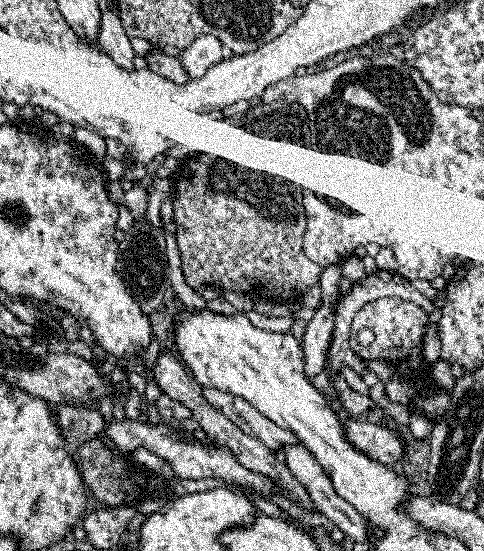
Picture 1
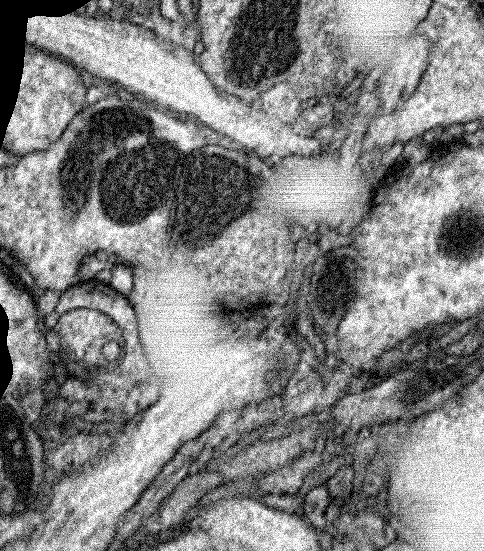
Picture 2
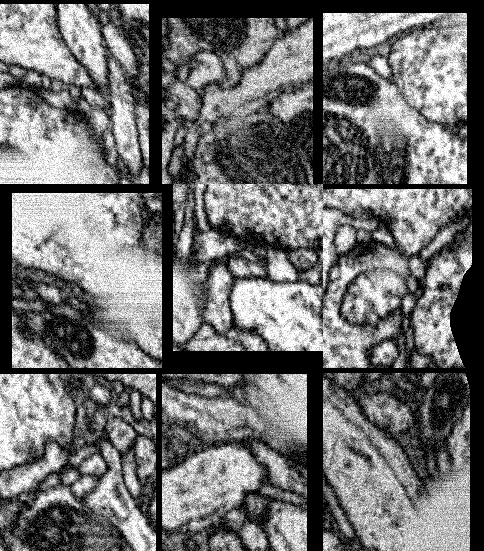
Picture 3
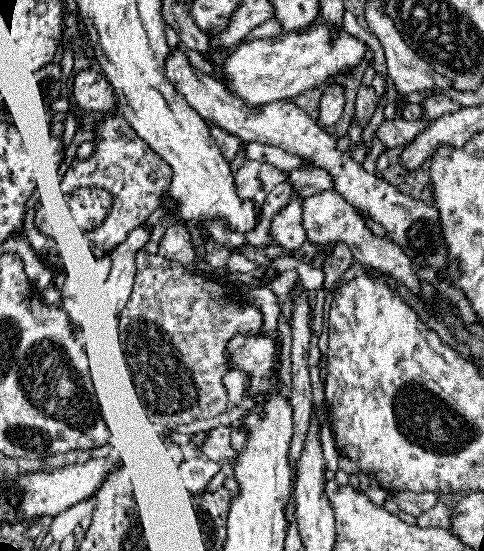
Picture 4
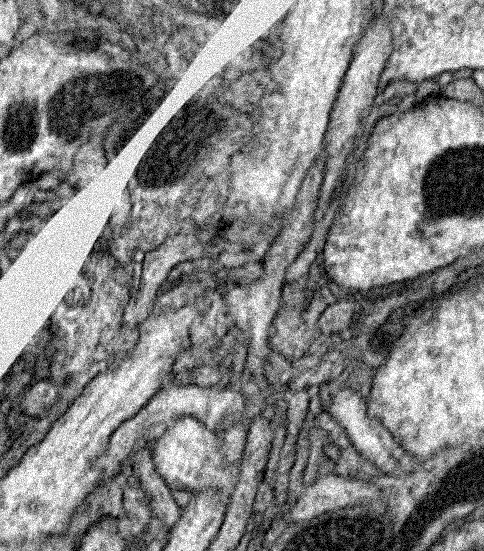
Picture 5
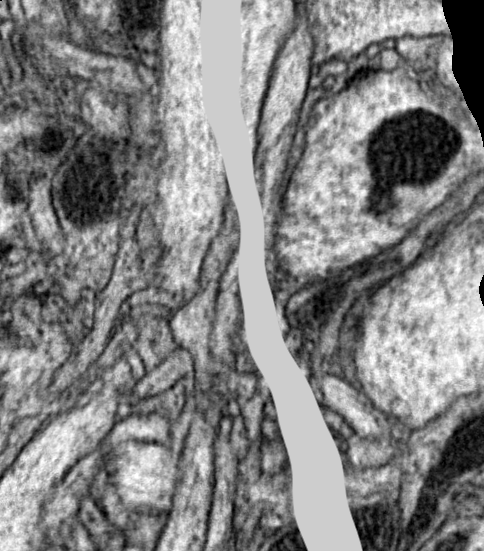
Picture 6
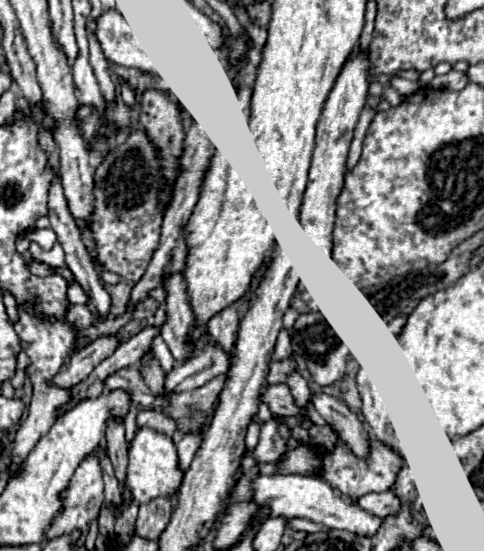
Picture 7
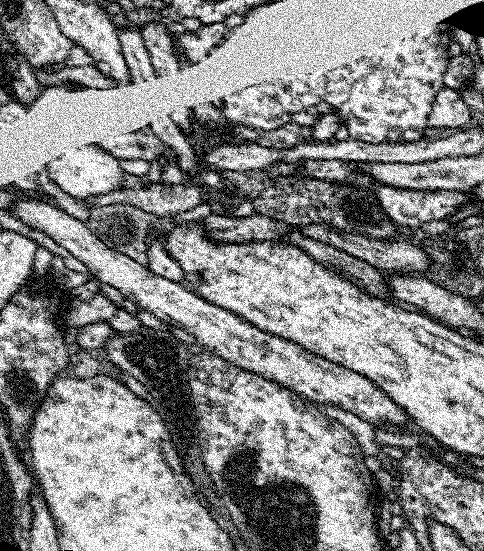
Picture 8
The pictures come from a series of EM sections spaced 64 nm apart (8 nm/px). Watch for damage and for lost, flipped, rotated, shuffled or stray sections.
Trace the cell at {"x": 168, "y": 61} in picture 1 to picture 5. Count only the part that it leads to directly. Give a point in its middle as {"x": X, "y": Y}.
{"x": 242, "y": 95}

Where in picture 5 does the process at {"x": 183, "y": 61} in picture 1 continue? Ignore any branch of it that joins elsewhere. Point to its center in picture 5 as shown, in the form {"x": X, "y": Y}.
{"x": 207, "y": 30}

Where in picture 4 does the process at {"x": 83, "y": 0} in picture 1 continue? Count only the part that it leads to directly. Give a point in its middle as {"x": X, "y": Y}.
{"x": 314, "y": 514}

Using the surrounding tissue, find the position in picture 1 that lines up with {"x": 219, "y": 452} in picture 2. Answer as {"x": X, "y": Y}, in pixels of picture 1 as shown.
{"x": 254, "y": 438}

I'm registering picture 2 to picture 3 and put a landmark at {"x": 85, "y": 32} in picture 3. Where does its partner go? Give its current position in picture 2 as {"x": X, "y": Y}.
{"x": 391, "y": 88}

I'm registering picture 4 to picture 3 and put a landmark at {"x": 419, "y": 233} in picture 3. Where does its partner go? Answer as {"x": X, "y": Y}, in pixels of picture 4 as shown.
{"x": 4, "y": 269}

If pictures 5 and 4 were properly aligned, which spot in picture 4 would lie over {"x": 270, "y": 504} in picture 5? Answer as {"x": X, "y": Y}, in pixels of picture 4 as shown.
{"x": 361, "y": 45}

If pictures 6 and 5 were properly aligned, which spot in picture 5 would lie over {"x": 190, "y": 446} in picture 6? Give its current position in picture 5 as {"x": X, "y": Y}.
{"x": 225, "y": 426}

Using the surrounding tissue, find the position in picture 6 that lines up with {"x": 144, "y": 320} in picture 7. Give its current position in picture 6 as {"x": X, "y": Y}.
{"x": 113, "y": 329}

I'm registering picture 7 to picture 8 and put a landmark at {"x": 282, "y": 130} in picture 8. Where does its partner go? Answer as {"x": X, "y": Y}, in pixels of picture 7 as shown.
{"x": 56, "y": 275}

